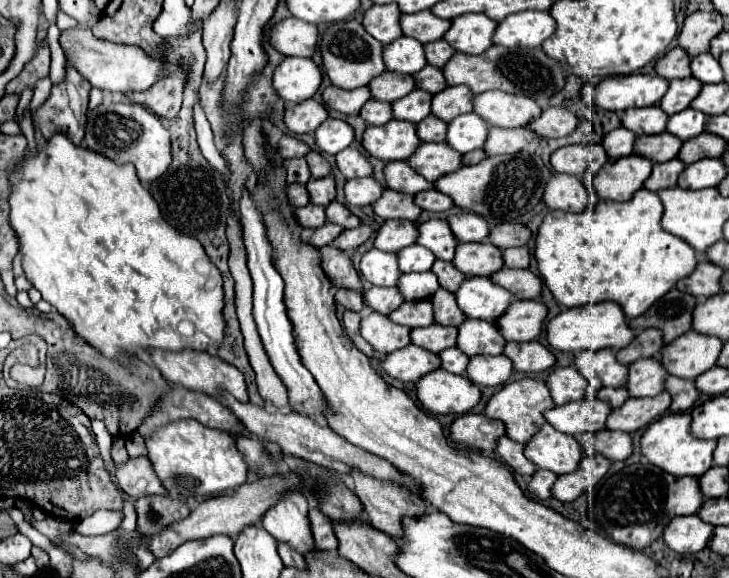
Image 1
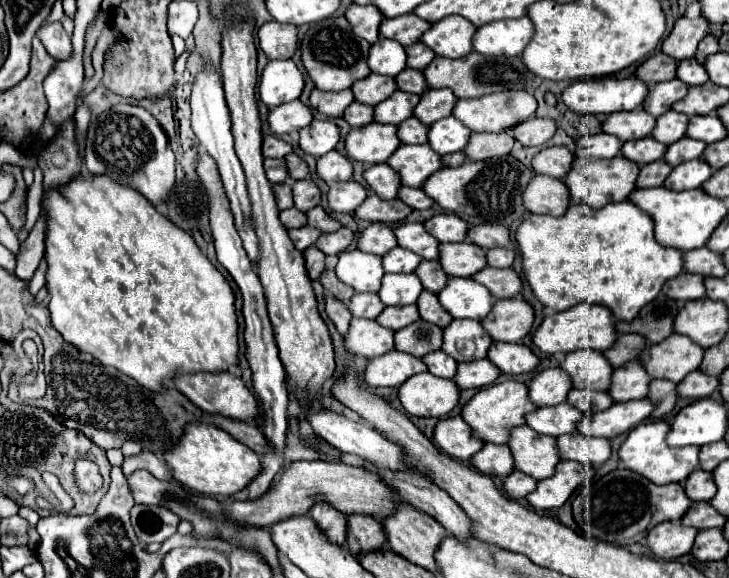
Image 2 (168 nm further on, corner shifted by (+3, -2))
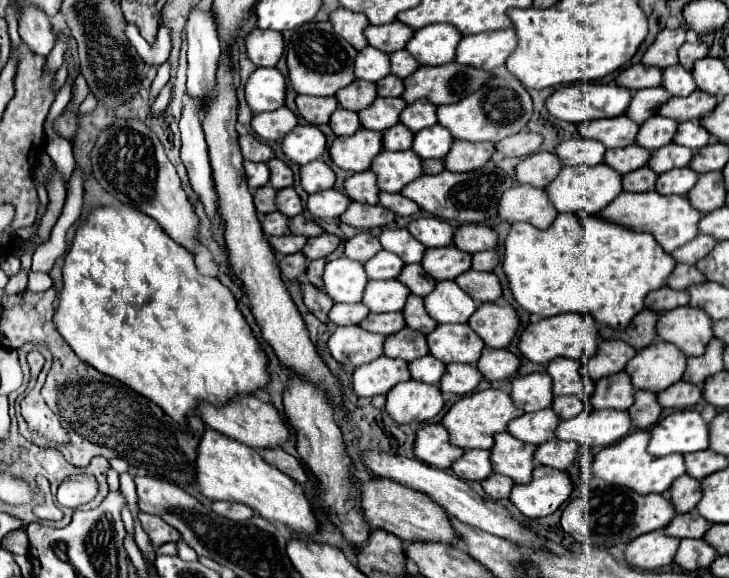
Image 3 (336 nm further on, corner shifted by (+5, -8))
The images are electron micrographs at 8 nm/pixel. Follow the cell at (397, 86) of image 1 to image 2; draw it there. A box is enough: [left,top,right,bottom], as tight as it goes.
[351,74,397,106]

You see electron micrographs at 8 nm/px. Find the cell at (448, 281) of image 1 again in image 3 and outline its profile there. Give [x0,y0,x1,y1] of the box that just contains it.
[397,264,435,296]

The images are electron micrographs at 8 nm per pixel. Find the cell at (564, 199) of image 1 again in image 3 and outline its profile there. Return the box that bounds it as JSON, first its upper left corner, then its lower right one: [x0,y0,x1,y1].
[497,184,557,230]

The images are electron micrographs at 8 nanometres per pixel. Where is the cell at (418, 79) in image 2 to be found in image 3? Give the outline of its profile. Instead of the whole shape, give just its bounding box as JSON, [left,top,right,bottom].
[375,74,403,96]

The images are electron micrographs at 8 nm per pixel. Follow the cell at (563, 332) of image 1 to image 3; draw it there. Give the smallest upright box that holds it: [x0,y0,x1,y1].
[519,312,599,364]

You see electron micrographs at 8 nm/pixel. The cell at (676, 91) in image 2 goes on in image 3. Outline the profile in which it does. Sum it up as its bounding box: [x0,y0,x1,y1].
[625,88,671,124]

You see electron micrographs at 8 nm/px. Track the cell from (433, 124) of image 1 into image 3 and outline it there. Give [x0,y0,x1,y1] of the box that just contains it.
[381,122,413,150]

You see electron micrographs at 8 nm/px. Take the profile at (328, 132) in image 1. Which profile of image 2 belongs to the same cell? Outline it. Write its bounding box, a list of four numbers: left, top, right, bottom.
[299,120,339,158]

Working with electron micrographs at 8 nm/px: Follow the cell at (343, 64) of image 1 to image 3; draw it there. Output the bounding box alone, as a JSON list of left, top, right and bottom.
[287,22,357,96]

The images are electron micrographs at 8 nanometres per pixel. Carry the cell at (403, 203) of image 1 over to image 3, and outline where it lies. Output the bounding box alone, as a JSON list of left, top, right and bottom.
[339,202,395,230]

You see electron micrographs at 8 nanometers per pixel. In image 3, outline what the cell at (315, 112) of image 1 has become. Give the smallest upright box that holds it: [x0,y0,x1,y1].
[251,106,297,140]

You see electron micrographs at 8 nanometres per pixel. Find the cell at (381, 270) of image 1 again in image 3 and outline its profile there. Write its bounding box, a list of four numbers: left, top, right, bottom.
[323,256,367,302]

